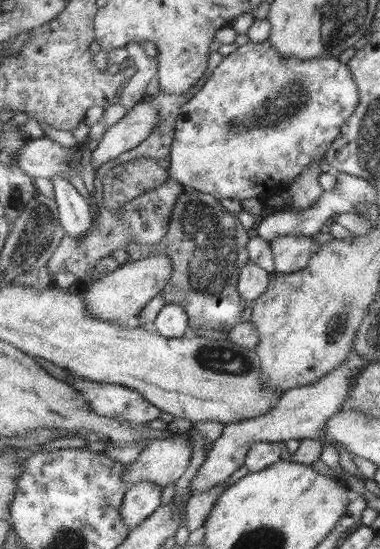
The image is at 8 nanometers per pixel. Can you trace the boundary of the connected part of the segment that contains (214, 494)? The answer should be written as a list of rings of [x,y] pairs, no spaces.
[[[228,482],[218,483],[212,490],[191,497],[186,513],[186,521],[190,532],[200,530],[200,528],[205,526],[217,501],[229,489],[226,484]]]

